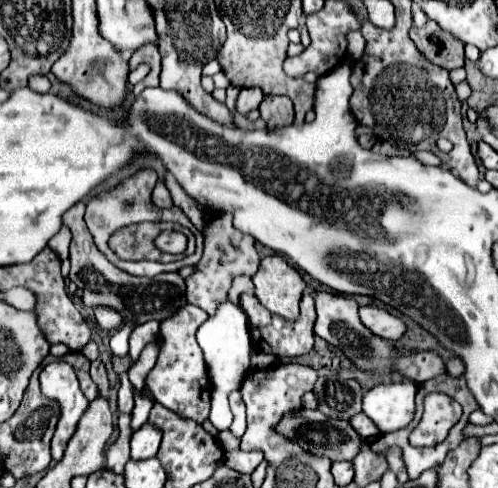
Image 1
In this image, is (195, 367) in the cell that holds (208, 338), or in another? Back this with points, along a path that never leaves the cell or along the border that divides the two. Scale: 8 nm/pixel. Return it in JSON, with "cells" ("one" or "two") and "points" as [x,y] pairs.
{"cells":"two","points":[[209,316],[209,319],[202,323],[197,332],[197,342],[202,348],[203,358],[208,368],[212,386],[209,418]]}

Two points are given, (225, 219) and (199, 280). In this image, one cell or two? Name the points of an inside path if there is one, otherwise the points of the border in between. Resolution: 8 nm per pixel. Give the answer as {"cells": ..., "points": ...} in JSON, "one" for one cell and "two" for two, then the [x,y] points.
{"cells":"one","points":[[225,232],[210,250],[213,265]]}

